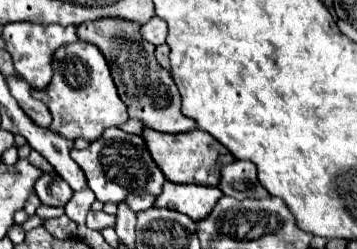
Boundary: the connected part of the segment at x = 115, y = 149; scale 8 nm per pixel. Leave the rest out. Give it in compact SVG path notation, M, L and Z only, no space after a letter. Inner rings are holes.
M107 129L87 149L81 149L81 151L73 149L71 157L85 171L89 189L103 203L107 203L107 201L121 203L129 193L159 195L161 187L165 183L165 175L157 167L157 163L153 163L153 157L149 155L149 151L145 147L145 139L139 135L125 133L121 129Z

